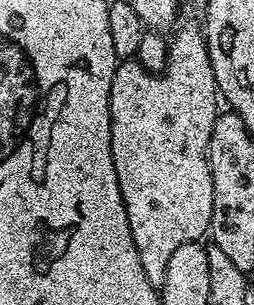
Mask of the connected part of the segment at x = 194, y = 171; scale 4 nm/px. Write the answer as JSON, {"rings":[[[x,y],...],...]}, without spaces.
{"rings":[[[184,23],[172,32],[168,44],[169,62],[161,74],[149,72],[132,58],[118,62],[115,77],[111,77],[111,133],[107,136],[107,146],[111,149],[119,193],[127,209],[135,253],[139,253],[147,281],[158,289],[163,285],[163,277],[167,277],[167,264],[175,249],[179,249],[179,245],[204,240],[209,235],[213,212],[209,142],[219,114],[219,92],[202,24]]]}

